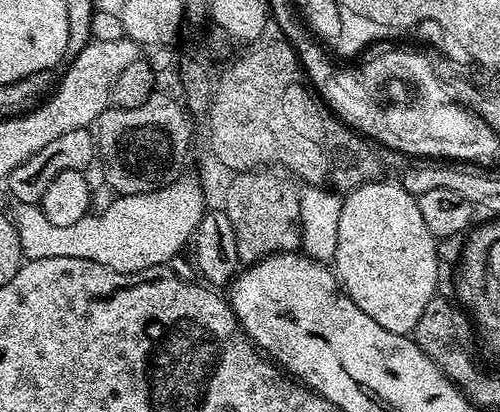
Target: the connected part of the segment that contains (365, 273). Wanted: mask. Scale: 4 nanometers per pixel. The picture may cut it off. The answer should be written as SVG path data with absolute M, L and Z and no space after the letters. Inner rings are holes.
M386 183L362 184L345 193L332 268L346 295L372 318L372 322L384 326L384 330L392 330L392 334L404 336L413 333L416 322L420 322L420 314L424 314L424 306L428 306L436 294L437 243L428 226L424 226L424 218L420 218L416 196L406 192L401 183Z

